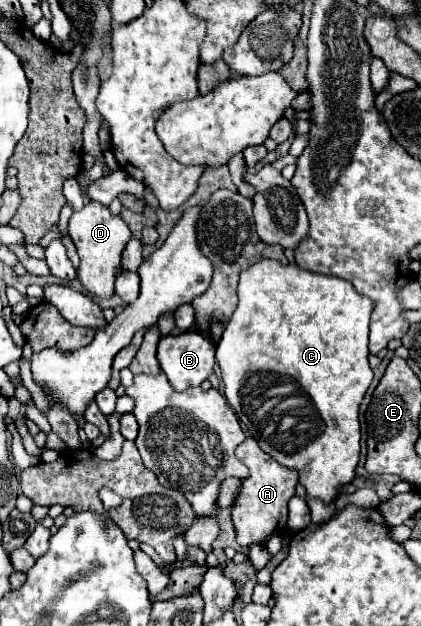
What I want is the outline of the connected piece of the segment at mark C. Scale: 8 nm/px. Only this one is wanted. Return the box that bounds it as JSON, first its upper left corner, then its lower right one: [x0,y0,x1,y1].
[216,259,372,503]

